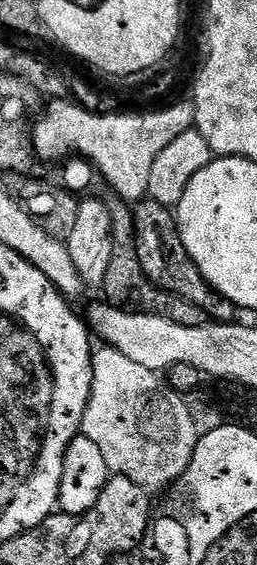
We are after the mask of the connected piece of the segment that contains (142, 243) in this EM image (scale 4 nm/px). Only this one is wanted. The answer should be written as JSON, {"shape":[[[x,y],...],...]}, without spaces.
{"shape":[[[150,198],[134,205],[135,213],[135,249],[141,262],[141,270],[161,290],[180,296],[185,302],[205,310],[212,321],[229,324],[236,319],[237,309],[233,302],[212,288],[211,283],[204,278],[201,270],[191,260],[191,255],[185,250],[185,242],[181,242],[179,224],[175,221],[175,212],[161,202]]]}

